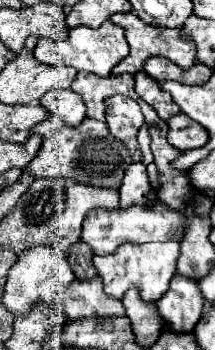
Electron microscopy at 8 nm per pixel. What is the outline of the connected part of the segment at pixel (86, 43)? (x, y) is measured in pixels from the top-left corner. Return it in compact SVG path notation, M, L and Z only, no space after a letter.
M105 21L99 29L91 29L91 27L75 27L69 31L69 39L67 41L55 41L55 39L39 39L37 47L35 47L35 59L39 63L51 63L51 65L67 65L67 67L75 67L77 71L87 71L87 73L95 73L99 77L107 77L111 73L111 69L129 53L129 45L125 41L123 29L113 25L111 21Z

